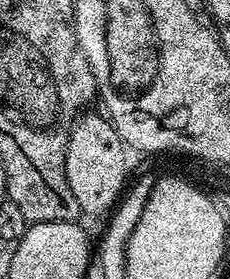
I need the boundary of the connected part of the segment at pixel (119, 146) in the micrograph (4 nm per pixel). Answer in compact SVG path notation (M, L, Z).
M93 112L82 113L73 123L73 130L69 133L69 143L65 153L67 184L71 184L75 200L79 200L82 215L104 214L105 216L117 206L127 186L127 181L125 182L125 177L129 174L129 162L125 159L127 147L104 113L89 113Z

